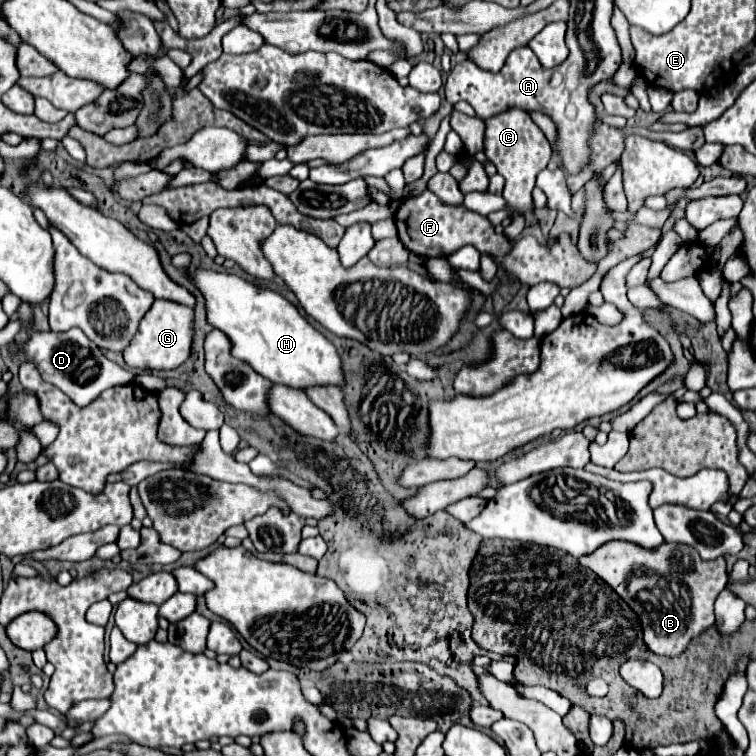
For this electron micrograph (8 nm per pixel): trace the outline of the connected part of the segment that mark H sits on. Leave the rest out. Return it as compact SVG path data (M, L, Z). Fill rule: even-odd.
M196 270L194 282L206 298L208 322L232 340L232 356L248 362L274 384L306 390L310 386L344 386L340 354L312 324L274 290L258 288L238 276L212 270Z

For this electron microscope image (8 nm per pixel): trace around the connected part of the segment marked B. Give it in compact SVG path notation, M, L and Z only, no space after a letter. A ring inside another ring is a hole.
M614 540L614 542L602 544L596 552L582 556L578 562L590 568L610 588L614 588L616 594L638 614L640 626L644 632L644 642L648 650L652 650L658 656L680 656L688 648L688 642L692 642L694 636L702 634L714 624L714 600L728 584L724 558L704 562L694 548L672 548L672 544L668 542L658 546L656 550L646 550L632 542ZM634 582L638 582L640 588L630 590L630 584Z

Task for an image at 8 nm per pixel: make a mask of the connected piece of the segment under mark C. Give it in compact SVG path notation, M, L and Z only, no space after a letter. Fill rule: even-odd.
M506 110L502 114L496 114L486 120L486 142L484 142L484 154L488 160L498 168L498 174L504 176L504 200L506 208L488 214L488 220L492 226L498 226L504 218L512 218L514 214L526 214L534 208L532 190L536 186L536 176L546 168L550 162L550 144L544 132L534 124L530 114L524 110Z

